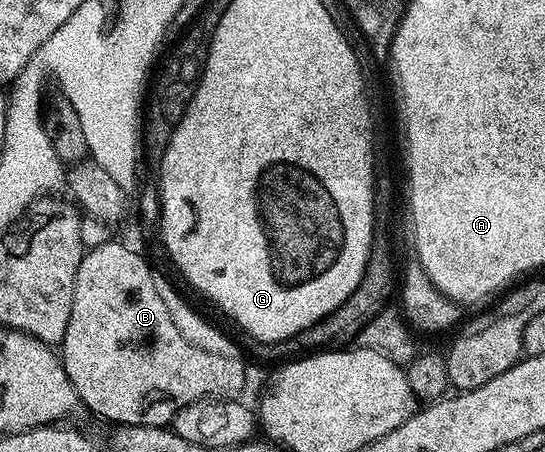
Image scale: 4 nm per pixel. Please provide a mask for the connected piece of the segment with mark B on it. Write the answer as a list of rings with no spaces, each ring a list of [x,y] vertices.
[[[99,243],[95,248],[84,254],[81,265],[77,269],[77,281],[73,289],[73,313],[69,313],[69,325],[65,329],[65,337],[61,344],[61,358],[63,368],[73,385],[73,389],[79,395],[79,402],[85,408],[88,407],[95,415],[108,419],[114,425],[125,427],[166,427],[174,420],[175,415],[183,408],[195,403],[198,399],[208,397],[239,397],[243,386],[247,383],[247,363],[239,352],[239,347],[227,335],[222,335],[211,323],[206,323],[189,304],[183,303],[183,299],[167,284],[163,275],[158,275],[137,252],[123,243]]]

